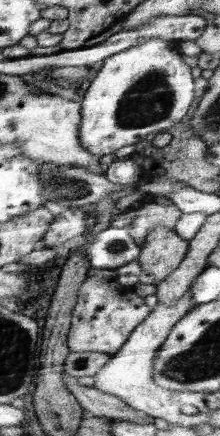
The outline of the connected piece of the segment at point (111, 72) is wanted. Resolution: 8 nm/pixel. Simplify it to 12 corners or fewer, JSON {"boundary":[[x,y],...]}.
{"boundary":[[177,43],[107,57],[80,100],[102,157],[174,127],[194,99]]}

